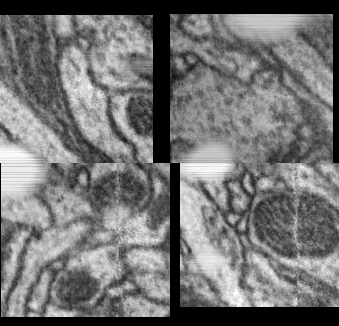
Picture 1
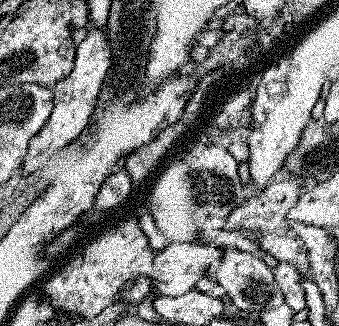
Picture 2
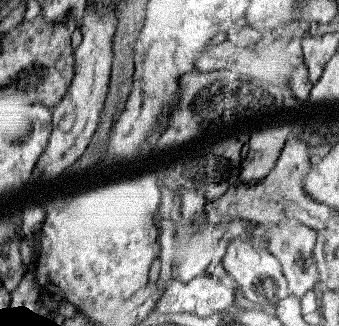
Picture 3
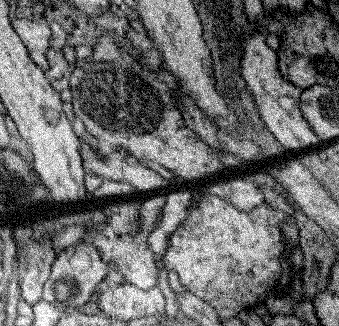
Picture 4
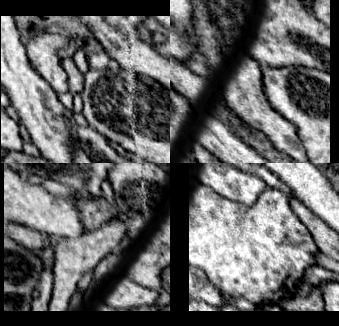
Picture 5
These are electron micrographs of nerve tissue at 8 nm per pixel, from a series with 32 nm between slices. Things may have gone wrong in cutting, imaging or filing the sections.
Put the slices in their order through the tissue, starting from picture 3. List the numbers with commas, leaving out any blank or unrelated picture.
3, 4, 2, 1, 5

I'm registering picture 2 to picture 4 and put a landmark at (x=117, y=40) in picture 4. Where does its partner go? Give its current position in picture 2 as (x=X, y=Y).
(x=241, y=41)

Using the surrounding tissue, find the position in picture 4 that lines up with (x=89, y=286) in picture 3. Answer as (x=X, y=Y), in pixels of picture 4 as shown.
(x=236, y=286)

